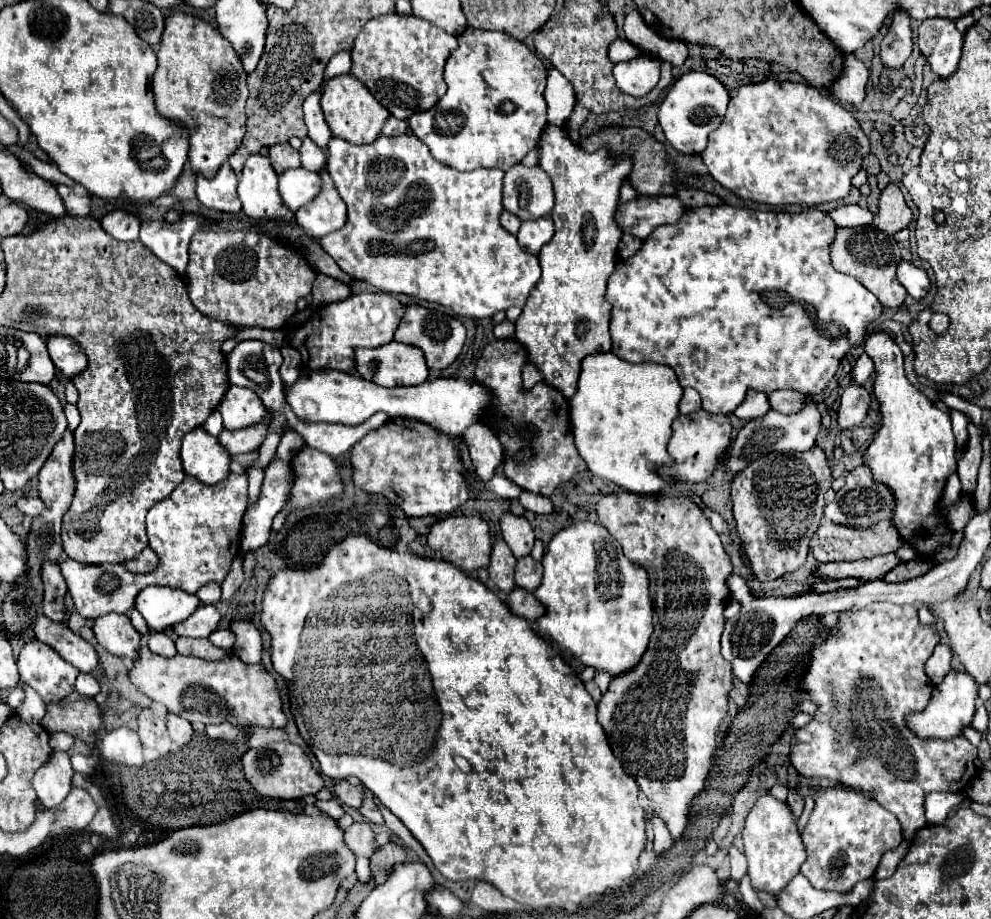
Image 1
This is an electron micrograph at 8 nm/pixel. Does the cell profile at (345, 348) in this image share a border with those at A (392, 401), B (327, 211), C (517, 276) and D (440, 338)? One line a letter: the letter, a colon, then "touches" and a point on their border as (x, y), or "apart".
A: touches (327, 368)
B: apart
C: touches (386, 293)
D: touches (399, 322)

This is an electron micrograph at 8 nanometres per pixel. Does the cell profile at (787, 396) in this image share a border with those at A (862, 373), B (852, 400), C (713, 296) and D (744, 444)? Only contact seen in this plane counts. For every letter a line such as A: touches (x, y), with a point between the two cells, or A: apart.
A: apart
B: apart
C: touches (789, 389)
D: touches (791, 412)

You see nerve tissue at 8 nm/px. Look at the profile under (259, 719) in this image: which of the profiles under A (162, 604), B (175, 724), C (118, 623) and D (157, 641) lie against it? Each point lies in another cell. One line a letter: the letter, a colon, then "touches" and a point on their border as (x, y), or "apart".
A: apart
B: touches (182, 717)
C: touches (138, 650)
D: touches (157, 653)

